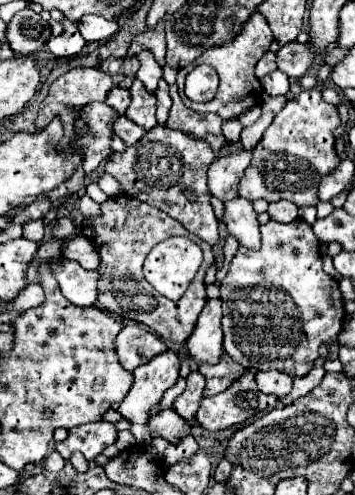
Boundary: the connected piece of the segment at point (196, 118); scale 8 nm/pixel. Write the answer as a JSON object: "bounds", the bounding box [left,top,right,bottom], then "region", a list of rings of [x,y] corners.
{"bounds":[167,84,225,153],"region":[[[176,84],[170,85],[169,91],[173,105],[171,105],[167,127],[191,133],[197,139],[205,139],[213,147],[213,151],[217,153],[225,143],[225,137],[221,133],[223,119],[215,117],[213,113],[195,113],[195,111],[187,109],[181,101]]]}

